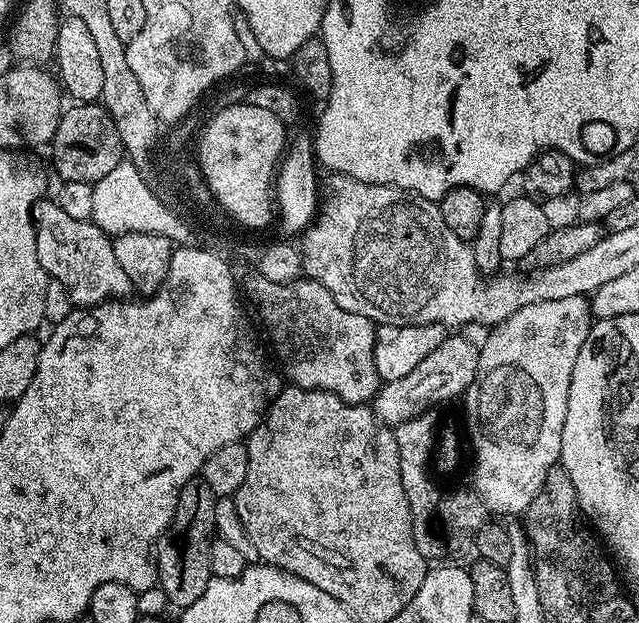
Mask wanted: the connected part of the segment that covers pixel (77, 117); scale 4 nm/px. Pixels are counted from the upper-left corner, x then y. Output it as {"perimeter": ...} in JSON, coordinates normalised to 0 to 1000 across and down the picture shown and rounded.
{"perimeter":[[[121,164],[99,180],[91,194],[91,207],[78,231],[81,242],[81,268],[88,273],[89,289],[135,291],[152,294],[166,278],[174,278],[182,266],[196,260],[197,244],[191,233],[191,220],[185,220],[185,207],[178,207],[178,194],[161,165]]]}

